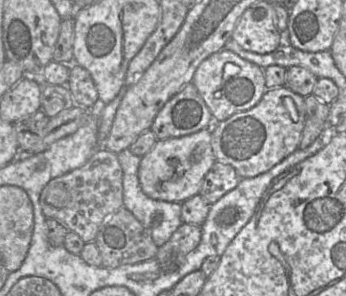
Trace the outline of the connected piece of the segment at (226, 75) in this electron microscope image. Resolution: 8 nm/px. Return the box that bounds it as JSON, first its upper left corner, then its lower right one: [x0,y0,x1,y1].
[192,48,267,122]

